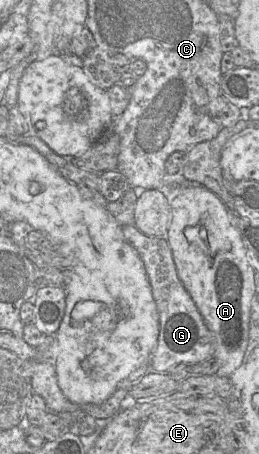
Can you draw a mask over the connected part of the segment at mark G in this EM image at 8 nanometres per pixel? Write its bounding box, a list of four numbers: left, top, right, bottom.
[122,224,215,372]

